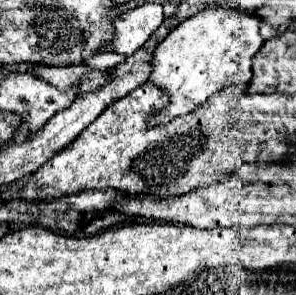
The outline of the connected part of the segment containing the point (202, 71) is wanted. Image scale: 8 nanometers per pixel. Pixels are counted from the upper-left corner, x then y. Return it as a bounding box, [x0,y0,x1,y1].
[147,7,263,127]

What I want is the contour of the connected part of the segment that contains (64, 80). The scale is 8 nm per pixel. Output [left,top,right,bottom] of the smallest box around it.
[33,65,89,85]

